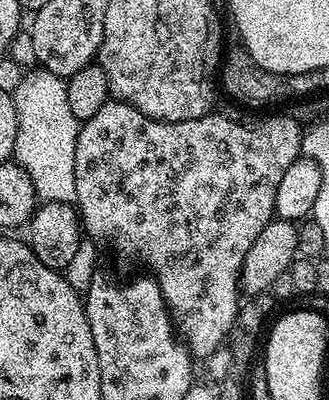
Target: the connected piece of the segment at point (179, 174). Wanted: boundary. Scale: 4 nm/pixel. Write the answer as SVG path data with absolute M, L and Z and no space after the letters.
M109 100L90 116L90 120L82 123L78 132L78 144L74 152L74 186L76 188L75 206L80 211L82 230L89 239L97 243L109 242L116 246L116 250L124 258L137 258L148 265L147 273L156 279L160 291L164 297L164 304L168 313L172 315L172 321L193 359L208 358L216 349L225 345L230 328L236 319L236 313L242 305L242 287L240 285L240 269L242 260L246 260L246 252L250 252L250 244L258 240L258 235L266 224L274 220L276 212L276 197L278 196L278 184L282 184L282 176L286 176L286 168L294 164L294 160L301 157L300 145L304 139L302 126L299 126L292 118L268 118L257 126L247 126L244 122L235 122L224 114L209 112L201 118L194 120L182 120L181 122L163 122L154 120L138 108L134 108L125 102Z

